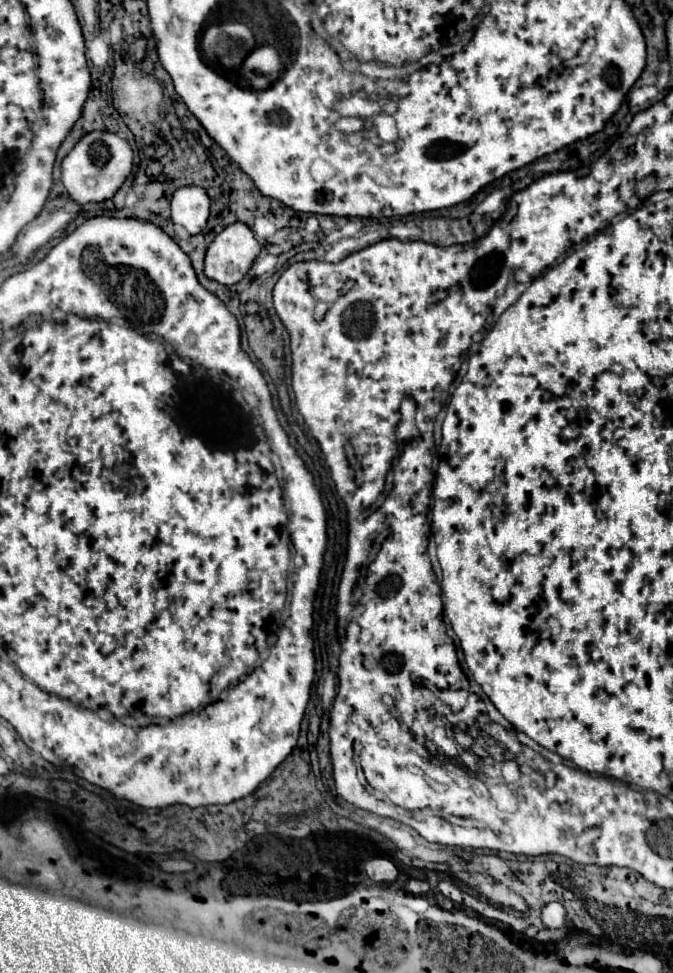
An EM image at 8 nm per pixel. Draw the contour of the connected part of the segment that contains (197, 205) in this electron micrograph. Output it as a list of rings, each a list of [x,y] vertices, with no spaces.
[[[187,185],[173,193],[171,199],[171,219],[177,225],[183,225],[191,235],[197,235],[205,229],[209,217],[209,195],[203,187]]]

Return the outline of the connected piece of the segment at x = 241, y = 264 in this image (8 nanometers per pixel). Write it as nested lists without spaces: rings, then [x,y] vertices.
[[[233,223],[209,245],[205,255],[205,275],[221,285],[233,285],[249,271],[259,249],[253,231],[245,223]]]

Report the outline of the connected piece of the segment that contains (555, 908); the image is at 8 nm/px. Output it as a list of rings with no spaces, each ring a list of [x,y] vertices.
[[[549,903],[549,905],[543,907],[541,919],[549,929],[557,929],[565,921],[565,907],[561,903]]]

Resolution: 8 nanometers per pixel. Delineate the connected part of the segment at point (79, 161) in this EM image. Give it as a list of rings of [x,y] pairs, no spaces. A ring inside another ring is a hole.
[[[91,131],[79,139],[79,143],[65,155],[61,163],[61,179],[77,203],[91,203],[91,201],[105,201],[115,195],[121,187],[125,177],[131,173],[133,167],[133,151],[127,139],[119,137],[117,133],[109,131]]]

